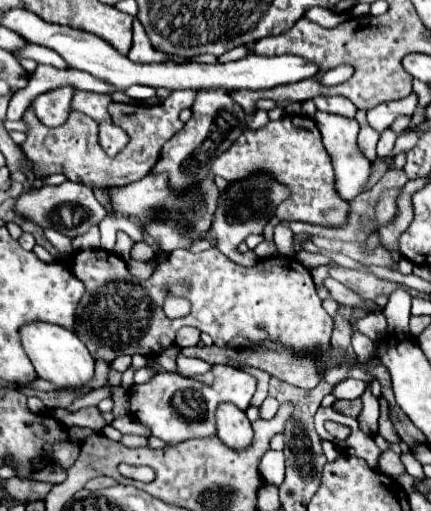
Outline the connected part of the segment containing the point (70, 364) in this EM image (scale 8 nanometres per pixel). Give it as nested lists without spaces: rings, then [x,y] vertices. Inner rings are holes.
[[[29,322],[19,332],[21,332],[21,346],[29,356],[31,364],[35,366],[39,378],[51,380],[53,384],[65,390],[77,390],[81,388],[81,384],[93,378],[95,360],[91,358],[85,344],[71,330],[49,322]]]

